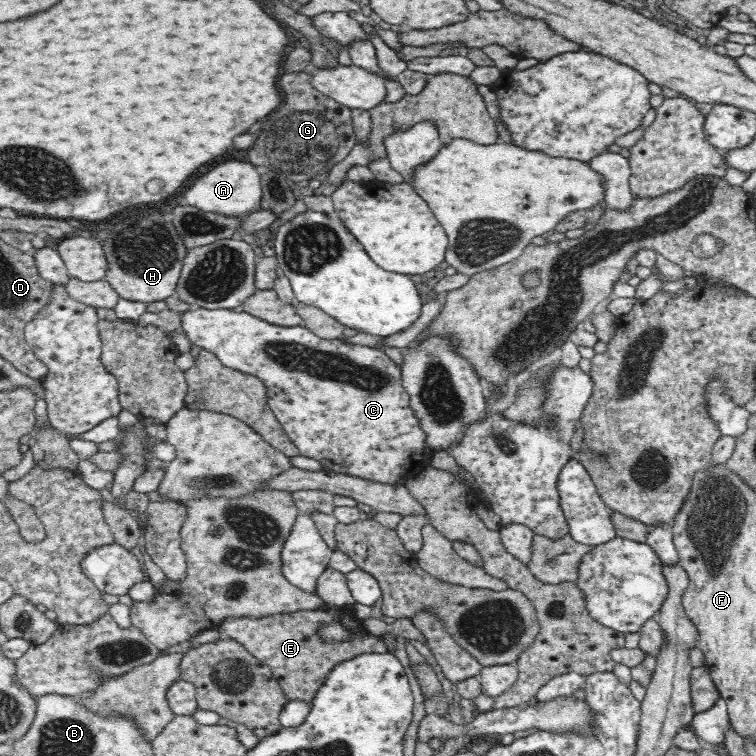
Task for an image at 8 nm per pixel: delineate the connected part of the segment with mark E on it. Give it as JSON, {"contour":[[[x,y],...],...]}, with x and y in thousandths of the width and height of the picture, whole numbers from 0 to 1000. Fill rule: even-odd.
{"contour":[[[431,804],[431,807],[396,807],[384,808],[381,812],[352,813],[349,817],[299,817],[291,825],[290,833],[298,844],[311,845],[341,873],[353,878],[362,892],[370,909],[381,925],[402,927],[410,931],[415,926],[421,910],[429,905],[431,890],[448,880],[452,874],[474,869],[475,865],[508,864],[511,857],[500,844],[481,844],[467,847],[471,840],[478,840],[476,833],[464,833],[467,840],[459,848],[431,851],[423,845],[423,831],[429,825],[442,823],[446,815],[455,815],[455,820],[468,820],[463,807]]]}

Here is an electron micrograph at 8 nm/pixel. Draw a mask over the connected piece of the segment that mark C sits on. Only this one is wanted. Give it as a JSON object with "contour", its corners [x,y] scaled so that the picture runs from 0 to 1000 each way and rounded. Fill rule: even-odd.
{"contour":[[[255,407],[249,413],[241,413],[239,437],[243,437],[250,450],[284,468],[290,478],[300,485],[316,489],[316,492],[329,495],[343,500],[352,511],[353,532],[368,560],[373,563],[376,573],[385,582],[389,591],[397,598],[396,603],[421,608],[426,615],[426,622],[434,627],[455,627],[511,642],[529,642],[534,636],[545,632],[558,623],[569,612],[574,597],[563,589],[562,570],[558,569],[553,554],[548,552],[546,541],[541,536],[541,521],[532,508],[530,484],[519,474],[513,472],[505,462],[489,459],[481,455],[460,454],[455,444],[450,447],[429,450],[401,430],[368,431],[357,429],[337,417],[327,413],[312,413],[308,409],[267,409]]]}

